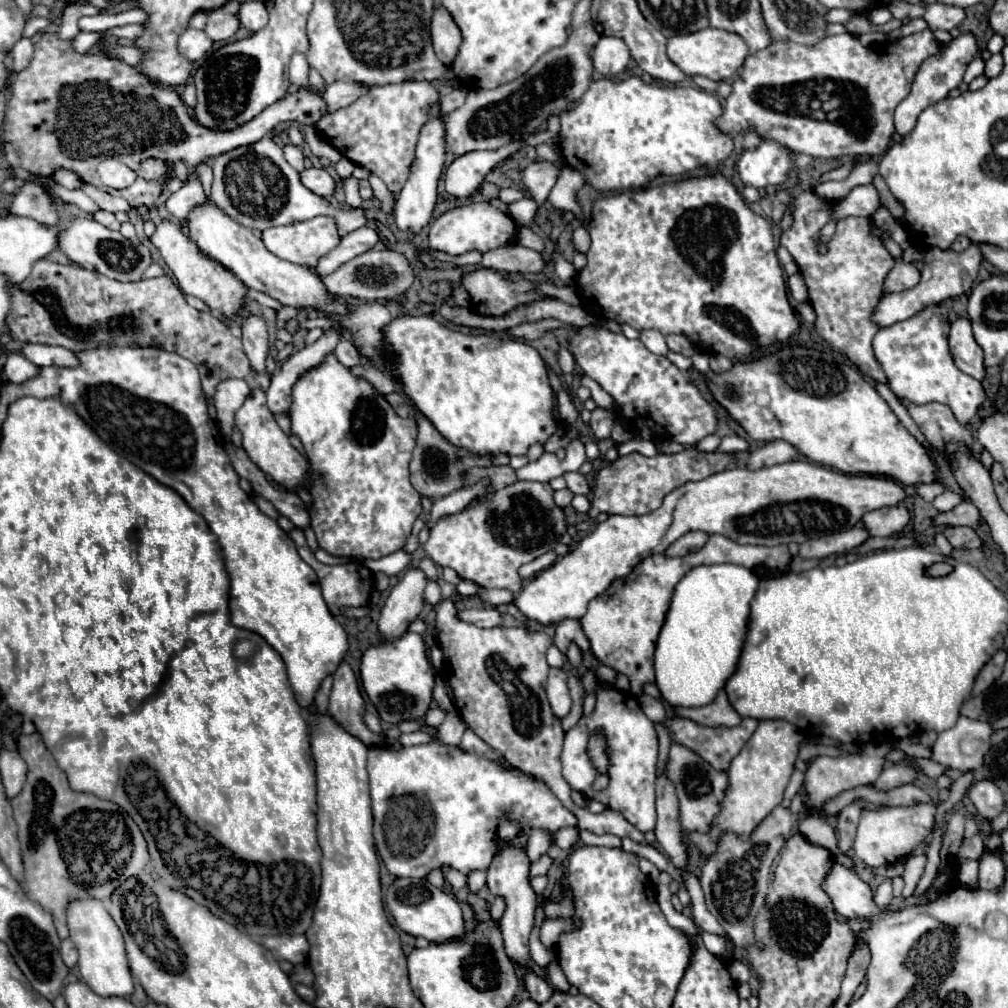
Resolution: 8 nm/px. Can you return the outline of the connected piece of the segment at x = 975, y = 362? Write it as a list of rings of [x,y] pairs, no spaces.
[[[957,318],[951,322],[949,330],[949,350],[959,370],[965,374],[983,380],[985,366],[983,366],[983,350],[973,338],[971,322],[967,318]]]

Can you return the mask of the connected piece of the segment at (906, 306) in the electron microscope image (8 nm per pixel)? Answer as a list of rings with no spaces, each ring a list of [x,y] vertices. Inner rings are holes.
[[[971,244],[967,250],[963,252],[953,252],[953,250],[939,250],[939,248],[929,248],[925,254],[925,266],[923,266],[923,276],[921,282],[907,290],[907,292],[897,292],[897,294],[885,294],[879,302],[879,306],[873,312],[873,320],[879,326],[891,326],[895,322],[907,320],[911,316],[915,316],[919,310],[925,310],[931,304],[941,304],[949,298],[955,298],[963,292],[969,292],[975,278],[977,278],[977,270],[981,264],[983,256],[979,250],[979,244]]]

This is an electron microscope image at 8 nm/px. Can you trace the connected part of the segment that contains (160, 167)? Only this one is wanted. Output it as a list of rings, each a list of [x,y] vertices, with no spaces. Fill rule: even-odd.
[[[151,158],[151,160],[145,160],[137,172],[139,172],[139,176],[153,180],[153,178],[159,178],[163,172],[167,172],[167,166],[165,166],[165,162]]]

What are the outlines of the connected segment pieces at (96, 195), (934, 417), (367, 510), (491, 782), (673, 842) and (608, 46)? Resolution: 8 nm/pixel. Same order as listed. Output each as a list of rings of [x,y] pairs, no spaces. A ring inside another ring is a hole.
[[[83,184],[81,186],[81,190],[89,196],[89,198],[93,198],[103,210],[107,210],[107,212],[129,212],[131,210],[131,206],[129,206],[129,202],[125,200],[125,198],[121,198],[121,196],[111,196],[109,192],[103,192],[103,190],[99,190],[99,188],[95,188],[95,186],[91,186],[91,184]]]
[[[899,398],[899,402],[907,408],[907,412],[915,420],[915,424],[919,426],[923,436],[929,440],[929,444],[933,448],[937,448],[939,454],[945,456],[947,442],[963,442],[963,444],[967,444],[967,448],[971,448],[971,442],[973,442],[971,432],[955,420],[949,406],[939,404],[939,402],[917,406],[917,404],[911,404],[901,398]]]
[[[327,354],[319,366],[297,378],[291,398],[291,430],[299,436],[315,474],[309,486],[313,496],[309,514],[319,546],[333,556],[355,556],[361,560],[383,558],[401,550],[411,534],[415,518],[421,514],[421,496],[409,482],[409,462],[417,438],[415,418],[397,416],[373,384],[353,376],[333,354]]]
[[[429,742],[397,752],[371,748],[367,772],[371,780],[375,846],[393,876],[425,878],[433,868],[441,866],[457,868],[463,874],[487,870],[497,850],[497,836],[511,844],[525,846],[531,828],[547,828],[555,834],[559,828],[575,826],[575,816],[561,806],[541,780],[529,778],[519,770],[505,770],[495,762],[477,758],[455,746]]]
[[[667,774],[657,778],[657,842],[665,848],[677,868],[687,864],[687,846],[679,824],[679,800]]]
[[[601,36],[601,40],[591,50],[591,58],[593,58],[595,70],[601,76],[615,78],[627,68],[629,50],[621,38]]]

